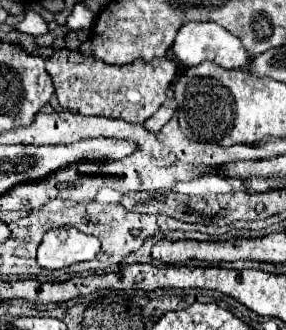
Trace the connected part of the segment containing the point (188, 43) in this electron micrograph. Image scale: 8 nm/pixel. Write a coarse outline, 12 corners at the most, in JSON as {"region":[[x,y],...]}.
{"region":[[188,21],[172,51],[186,67],[246,69],[242,41],[214,21]]}

